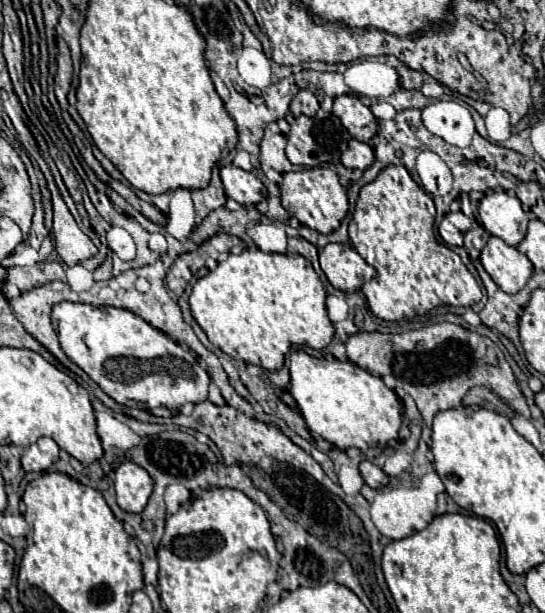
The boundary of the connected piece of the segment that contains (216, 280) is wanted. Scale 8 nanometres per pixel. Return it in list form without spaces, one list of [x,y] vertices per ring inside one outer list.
[[[242,249],[200,277],[190,293],[190,309],[210,343],[226,355],[276,371],[292,345],[324,349],[334,335],[326,315],[326,289],[312,263],[302,255]]]

